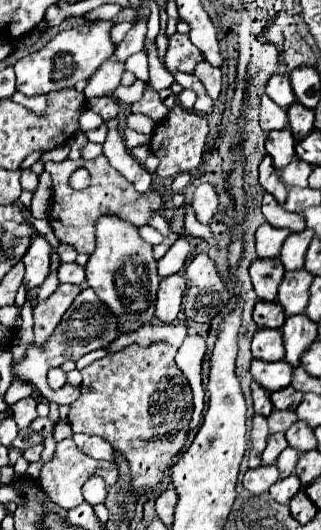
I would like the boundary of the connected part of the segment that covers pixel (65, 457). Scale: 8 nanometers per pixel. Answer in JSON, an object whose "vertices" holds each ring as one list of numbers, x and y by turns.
{"vertices":[[71,438,67,440,61,440,57,442,57,452,55,452,55,458,51,462,47,462,43,468,41,468,41,476,39,476,39,482,41,482,41,488,49,494,49,498,65,508,65,510,71,510,75,508,77,504,83,502,83,496,81,496,81,486,83,482,89,478,89,476,101,476,107,486,115,484,117,482,117,466,113,462,101,462,101,460,93,460,89,456,85,456,75,444]]}

